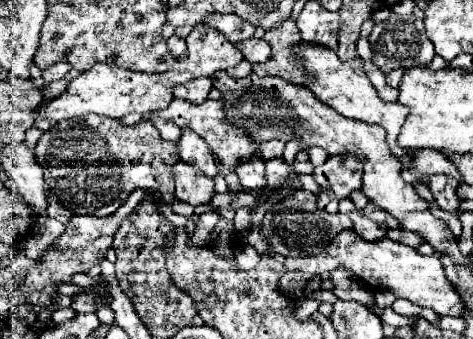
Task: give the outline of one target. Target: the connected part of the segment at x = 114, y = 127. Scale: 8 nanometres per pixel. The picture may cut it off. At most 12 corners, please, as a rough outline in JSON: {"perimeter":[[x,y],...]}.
{"perimeter":[[105,116],[61,120],[35,154],[73,214],[127,200],[131,152],[111,134],[157,132]]}

